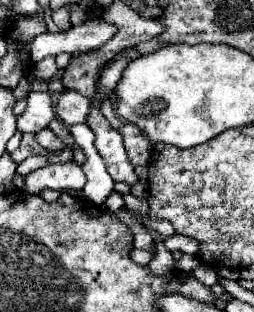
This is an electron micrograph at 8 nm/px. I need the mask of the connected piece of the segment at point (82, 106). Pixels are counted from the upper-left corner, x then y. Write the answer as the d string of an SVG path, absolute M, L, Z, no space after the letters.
M64 91L58 99L56 113L68 127L74 123L86 123L86 117L90 113L90 101L84 99L84 95L80 95L78 91Z

